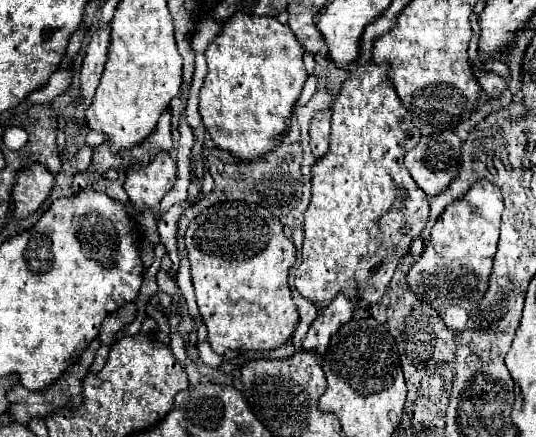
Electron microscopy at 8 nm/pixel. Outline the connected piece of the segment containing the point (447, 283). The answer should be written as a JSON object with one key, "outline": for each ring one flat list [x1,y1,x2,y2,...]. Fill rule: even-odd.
{"outline":[[478,180,464,198,444,208,430,232,430,238,426,240,432,244,432,248,424,246,422,256,412,264,406,274,408,288,416,296,420,296,422,282,432,276,432,288,428,288,428,294,422,296,424,300,430,300,430,304,444,320,446,328,452,332,464,330,468,322,468,312,482,302,488,290,488,278,492,274,492,262,498,246,502,210,504,202,500,188,488,180]]}

